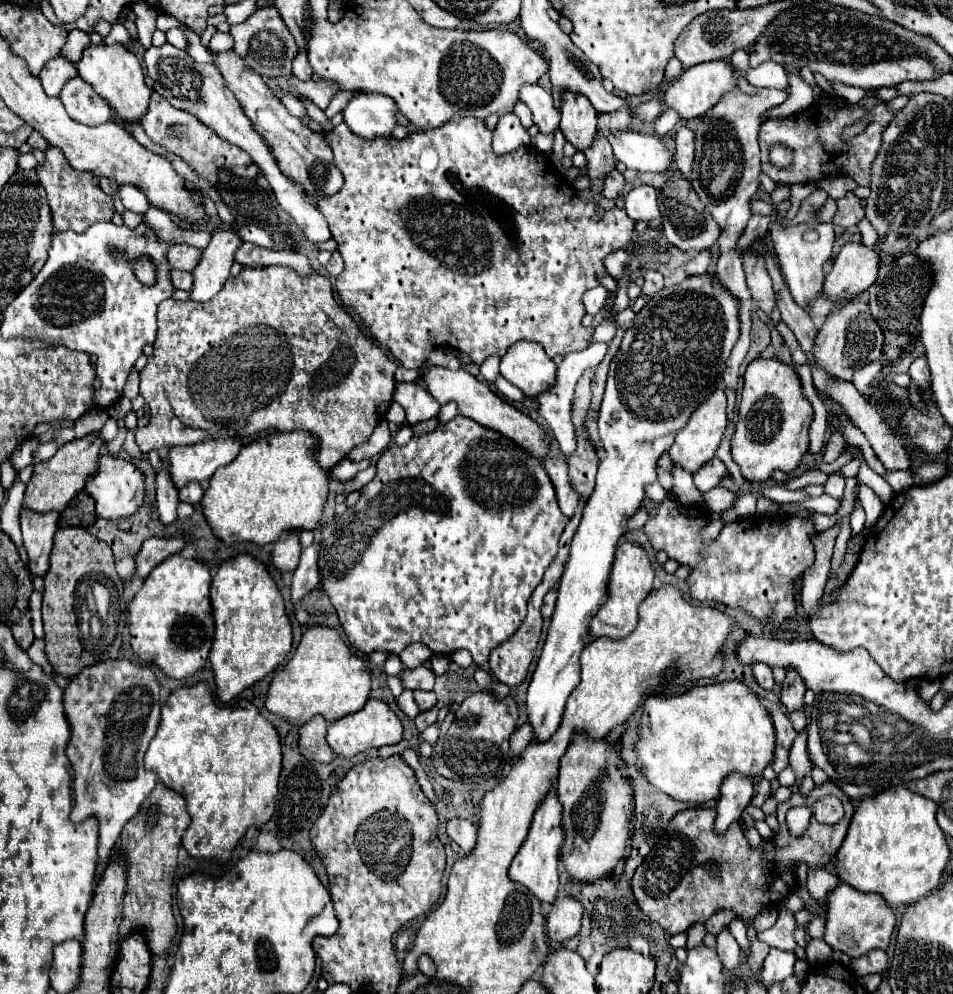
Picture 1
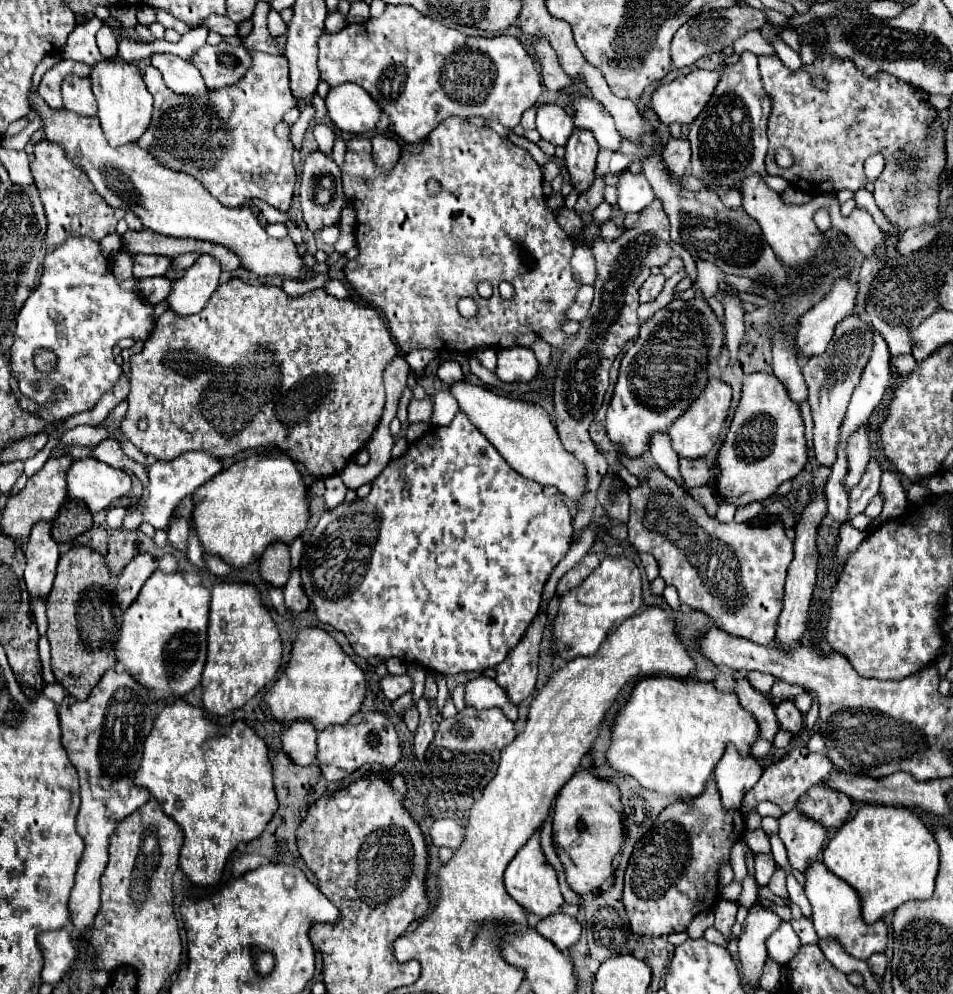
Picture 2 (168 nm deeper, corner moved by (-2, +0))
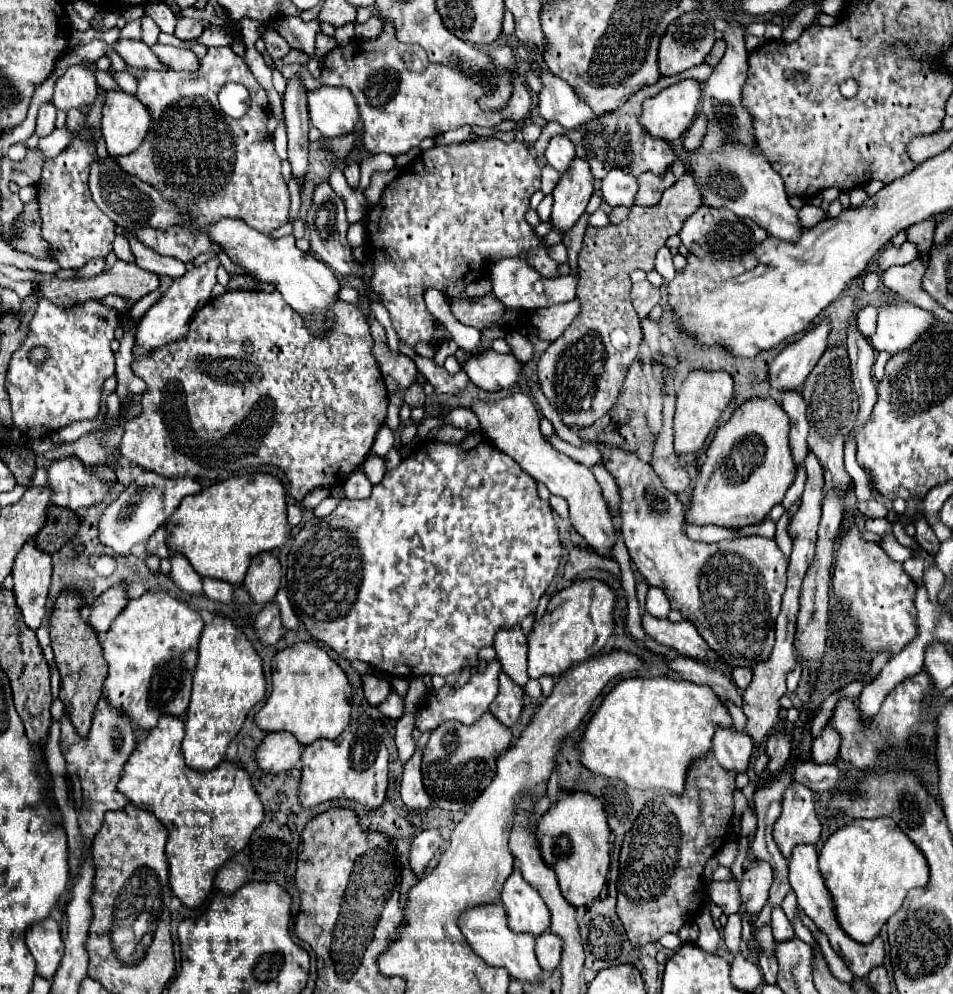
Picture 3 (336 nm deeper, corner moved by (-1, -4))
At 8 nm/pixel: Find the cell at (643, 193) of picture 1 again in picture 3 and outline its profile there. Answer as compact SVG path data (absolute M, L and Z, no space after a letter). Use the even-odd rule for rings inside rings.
M610 170L602 180L602 198L612 206L632 208L638 192L638 182L630 174L622 174L622 170Z

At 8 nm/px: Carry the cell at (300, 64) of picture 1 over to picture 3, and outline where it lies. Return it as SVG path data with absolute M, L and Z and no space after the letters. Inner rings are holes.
M292 76L284 92L284 118L288 128L288 160L292 164L292 174L302 182L308 166L308 90L300 76Z

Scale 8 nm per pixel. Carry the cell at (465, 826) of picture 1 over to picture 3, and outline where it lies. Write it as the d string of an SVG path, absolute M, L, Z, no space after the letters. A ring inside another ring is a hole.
M436 828L424 830L420 834L416 834L414 842L412 842L412 850L410 850L410 866L416 874L422 874L430 862L430 858L444 846L442 834Z

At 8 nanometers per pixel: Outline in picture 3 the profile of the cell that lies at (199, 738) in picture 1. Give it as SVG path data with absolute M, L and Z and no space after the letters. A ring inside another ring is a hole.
M164 714L158 720L158 724L148 732L146 740L140 742L132 752L132 756L128 758L122 772L122 780L118 782L118 790L132 804L150 810L152 814L156 814L160 822L164 822L164 826L170 832L166 844L166 856L170 864L170 888L182 900L184 906L198 908L212 892L214 876L218 868L250 842L252 832L262 824L266 812L258 792L254 790L252 776L244 770L240 762L224 760L214 770L208 772L190 768L182 756L184 734L186 734L186 724L178 716Z

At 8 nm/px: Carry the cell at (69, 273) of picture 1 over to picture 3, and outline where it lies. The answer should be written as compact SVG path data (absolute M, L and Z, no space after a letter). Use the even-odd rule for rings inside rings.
M48 298L38 302L28 336L12 354L6 390L12 402L14 426L30 440L50 436L54 430L78 420L92 420L100 408L100 392L106 378L114 376L114 352L110 348L114 330L120 326L116 308L100 300L84 300L62 308ZM34 346L46 346L50 356L42 364L32 364L28 352Z

